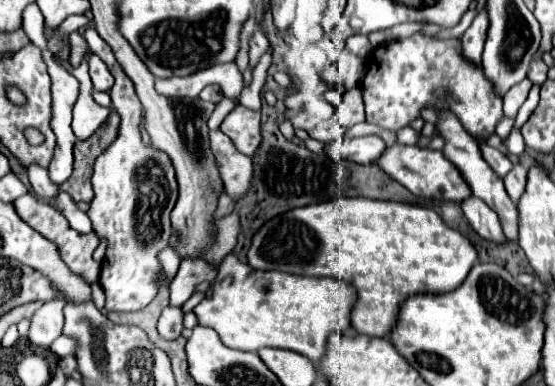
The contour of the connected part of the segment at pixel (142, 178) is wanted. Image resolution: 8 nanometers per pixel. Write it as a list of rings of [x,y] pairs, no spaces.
[[[91,27],[85,31],[85,41],[91,53],[101,57],[101,61],[105,61],[111,75],[115,77],[115,85],[109,95],[113,99],[113,109],[121,117],[117,141],[111,143],[109,149],[93,165],[91,183],[95,197],[89,203],[87,217],[93,223],[95,235],[107,241],[99,277],[99,283],[107,297],[105,309],[129,313],[143,309],[157,295],[157,287],[163,275],[157,255],[169,247],[169,237],[173,233],[169,215],[177,201],[177,181],[167,153],[161,153],[159,149],[141,141],[139,125],[143,109],[139,105],[139,97],[135,97],[131,79],[115,61],[111,47],[101,41],[101,37]]]

